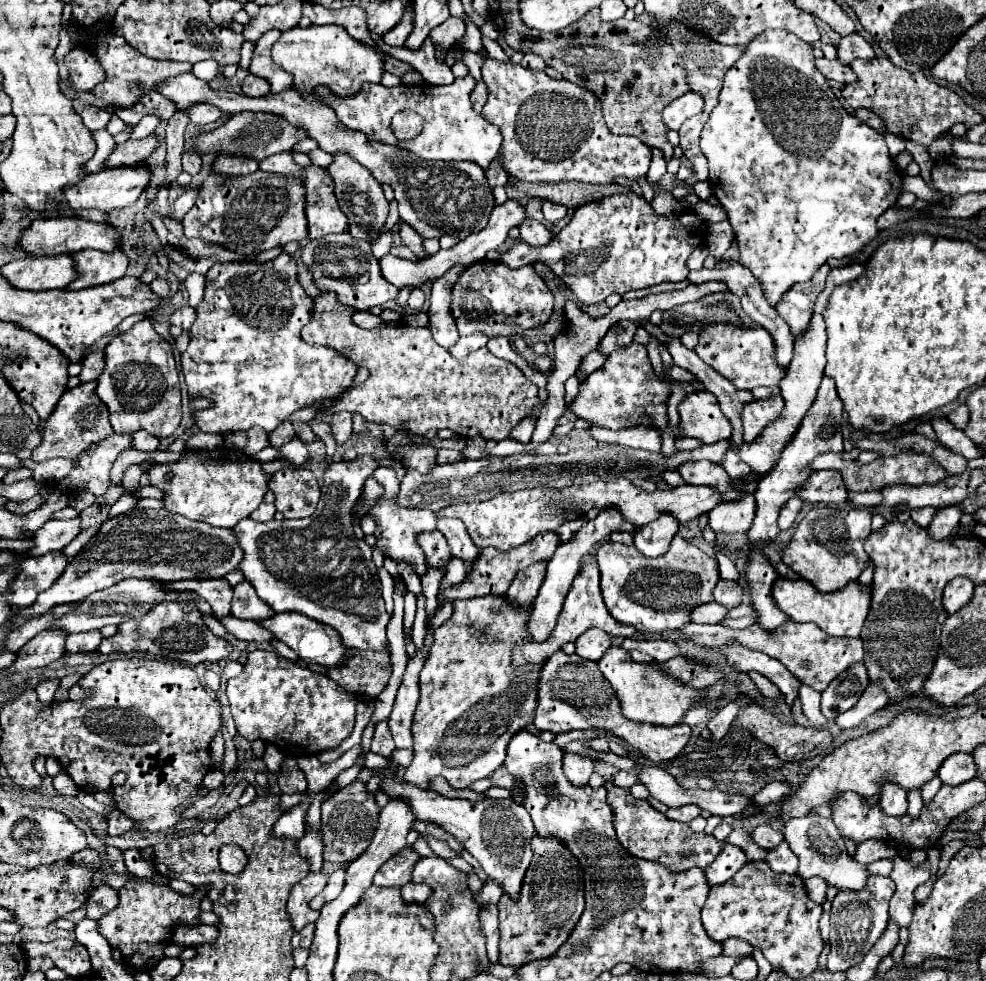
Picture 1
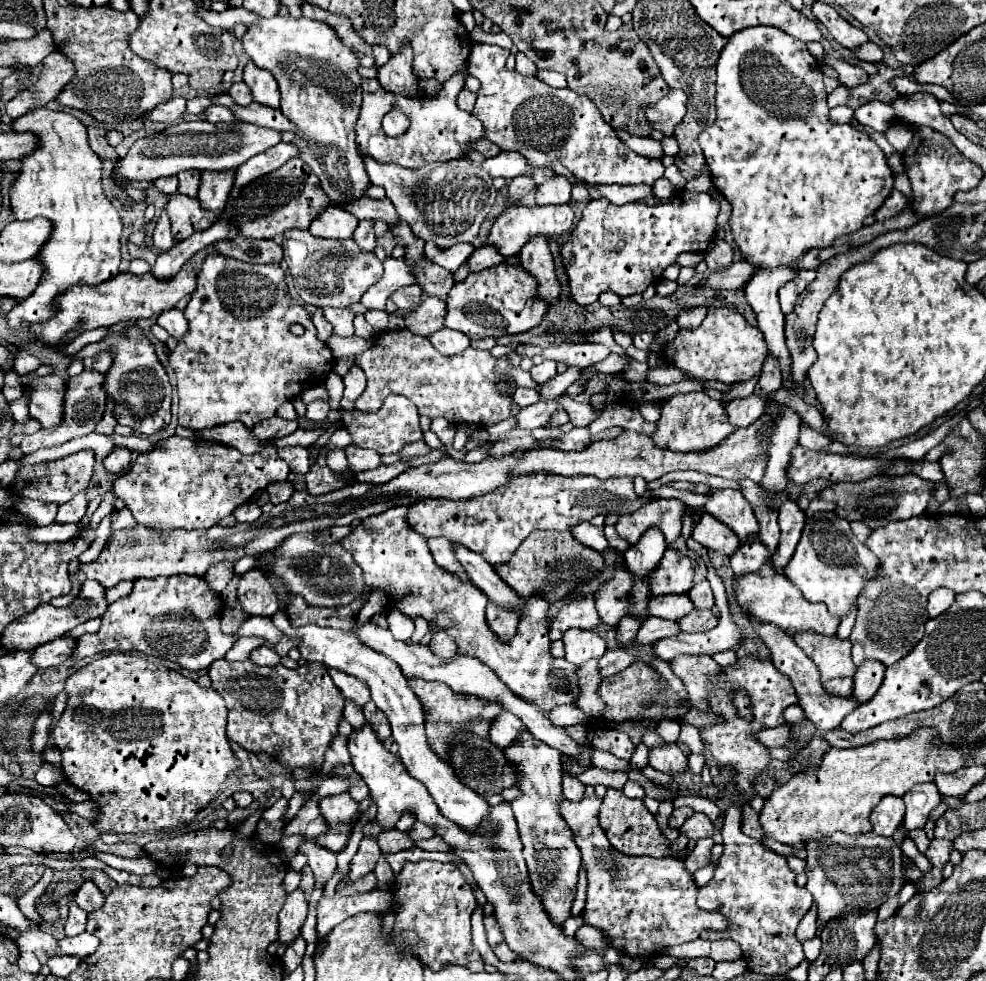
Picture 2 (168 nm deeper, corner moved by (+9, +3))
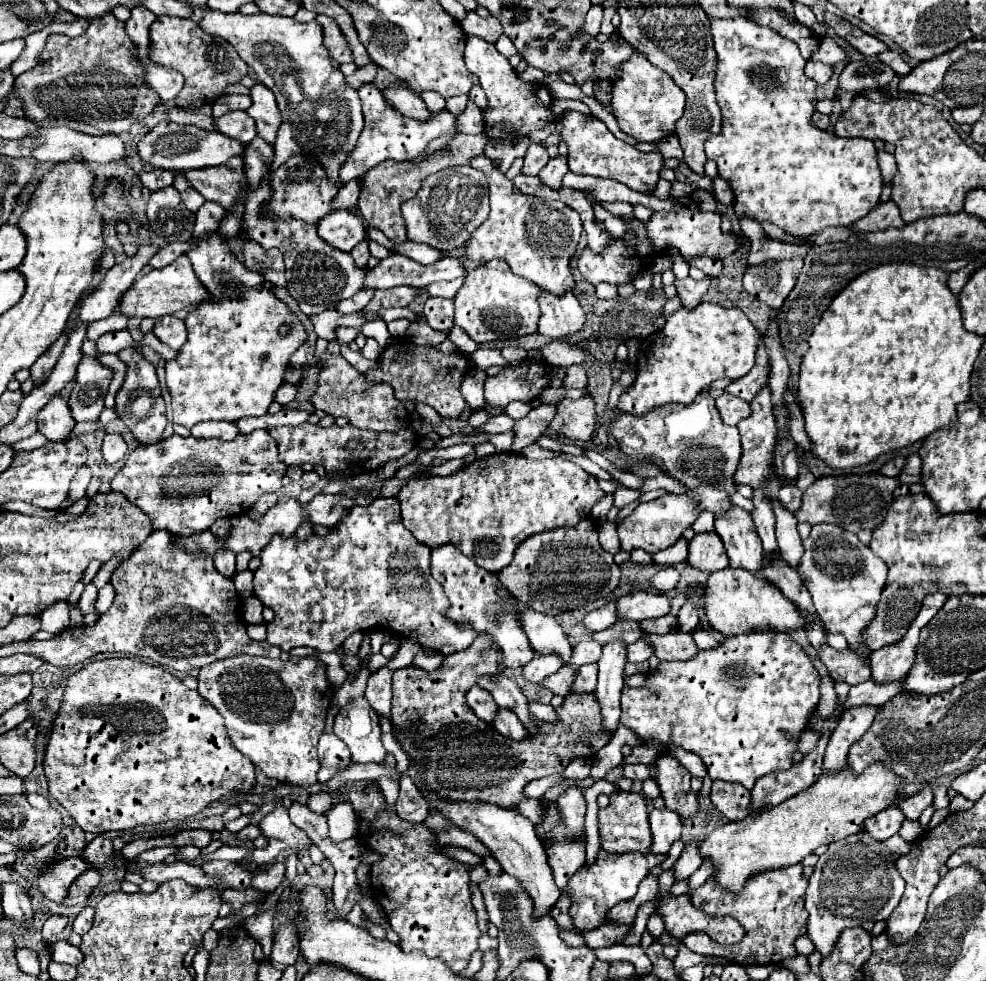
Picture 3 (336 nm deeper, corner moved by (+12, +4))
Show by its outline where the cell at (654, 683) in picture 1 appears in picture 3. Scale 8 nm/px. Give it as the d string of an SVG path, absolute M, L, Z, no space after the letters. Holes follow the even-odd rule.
M566 665L566 667L562 667L558 673L546 677L546 679L542 681L542 687L548 689L548 691L552 691L554 695L566 697L566 695L570 695L570 685L572 685L574 677L576 677L576 669L572 669L572 667Z

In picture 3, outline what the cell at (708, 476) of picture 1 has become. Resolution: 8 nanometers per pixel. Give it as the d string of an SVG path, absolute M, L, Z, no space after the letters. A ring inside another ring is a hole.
M734 505L728 517L716 519L716 533L724 543L730 567L756 573L764 565L764 549L756 537L750 513Z

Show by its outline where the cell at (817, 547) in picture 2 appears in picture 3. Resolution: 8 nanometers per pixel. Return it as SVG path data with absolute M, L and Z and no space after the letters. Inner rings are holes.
M828 523L812 527L810 537L804 541L804 549L798 573L804 577L804 585L814 599L816 613L820 613L826 633L842 633L850 643L850 649L868 663L872 651L864 645L864 629L876 617L888 573L884 561L876 557L868 545L860 543L856 535Z

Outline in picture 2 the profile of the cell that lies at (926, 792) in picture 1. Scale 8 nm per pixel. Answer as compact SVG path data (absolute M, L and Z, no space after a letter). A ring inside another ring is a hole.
M933 782L915 784L913 790L903 796L903 802L907 806L907 812L905 812L907 832L923 828L929 812L939 804L939 800L941 800L941 794Z

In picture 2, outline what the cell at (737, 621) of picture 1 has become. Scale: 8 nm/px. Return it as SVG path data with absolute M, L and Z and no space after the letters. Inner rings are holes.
M693 610L679 620L679 626L683 632L707 632L717 626L717 616L711 610Z

